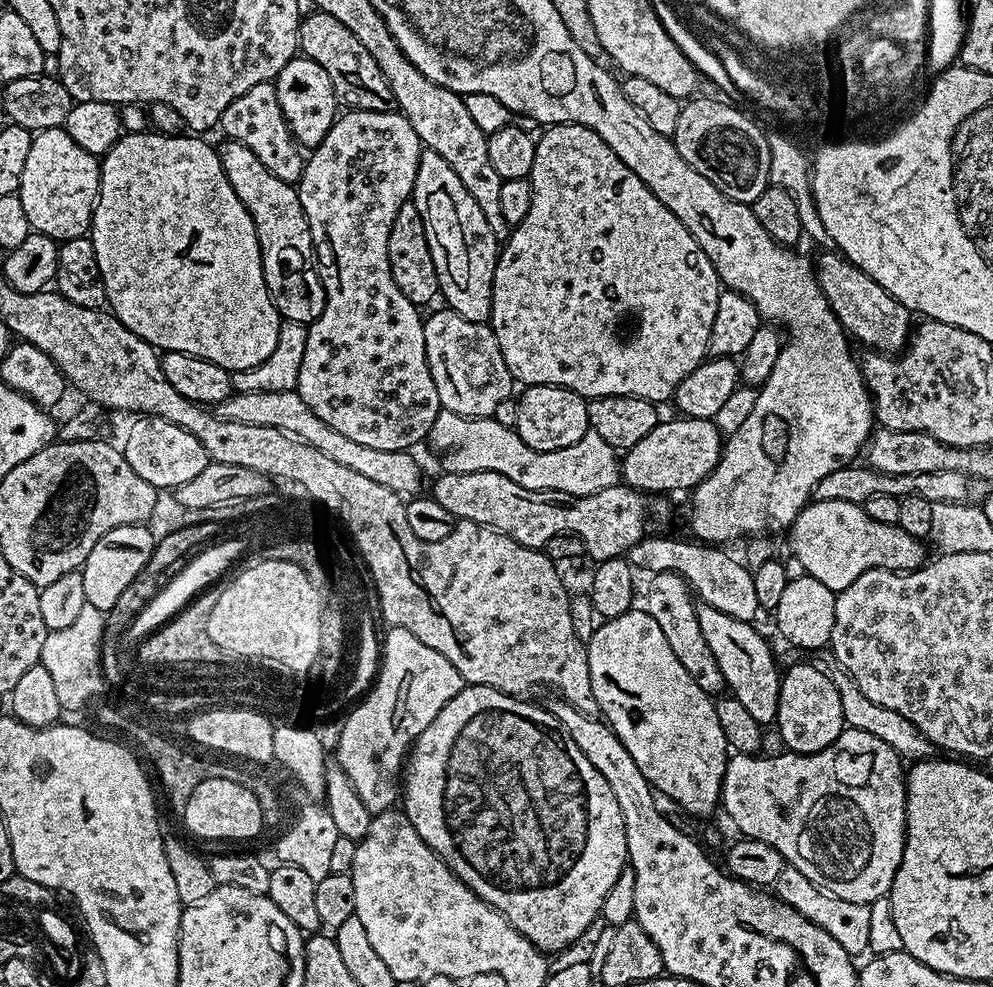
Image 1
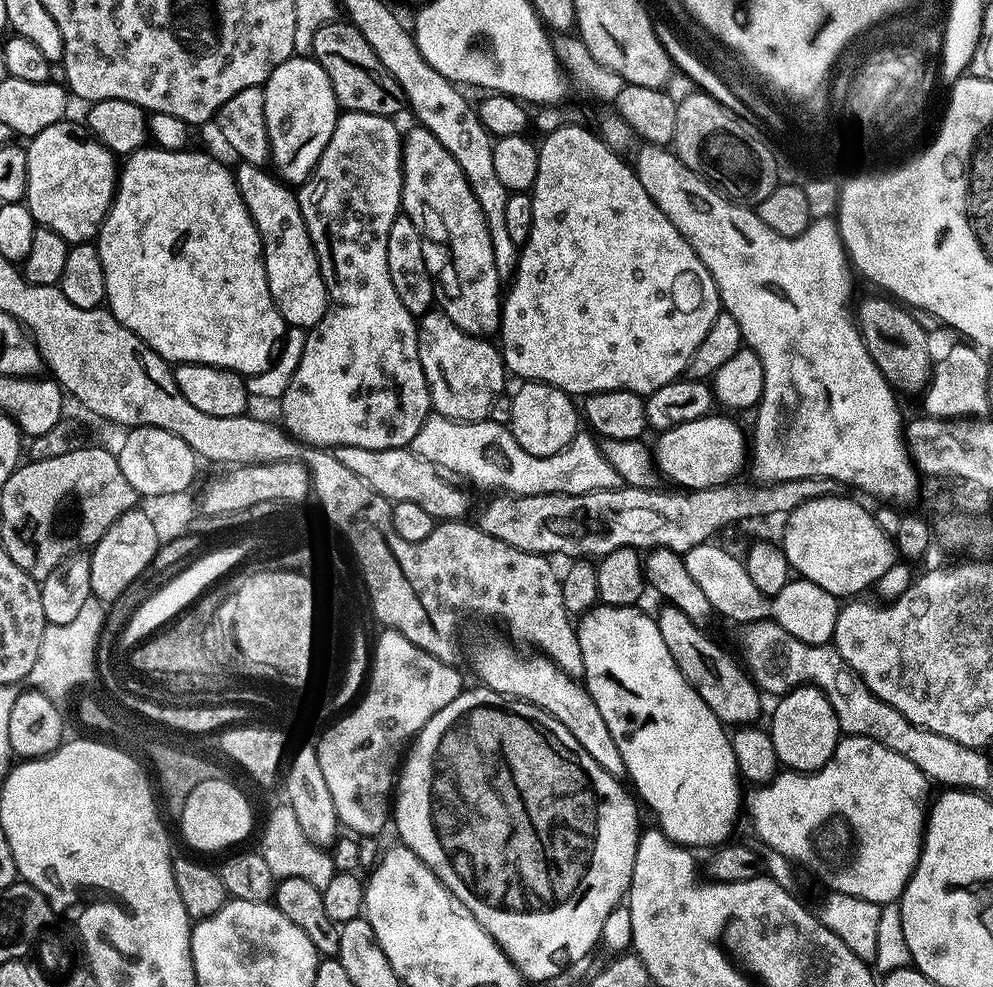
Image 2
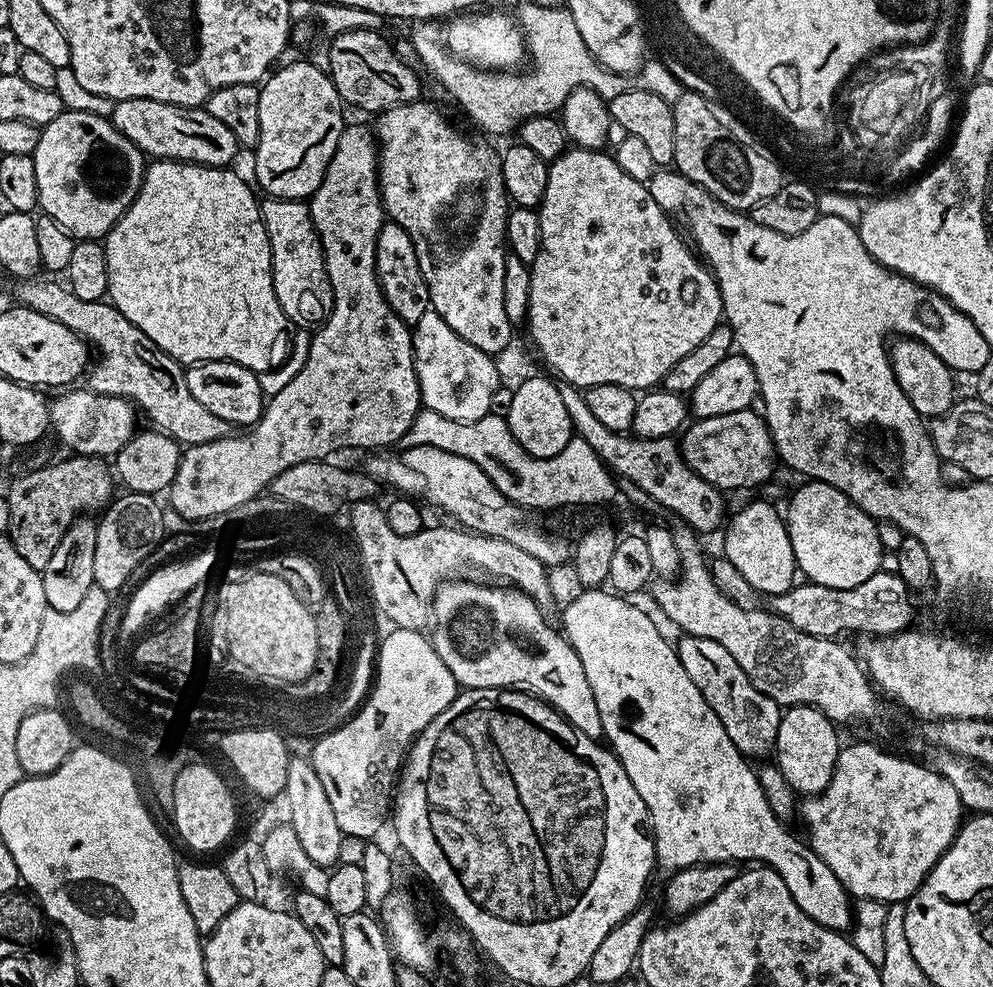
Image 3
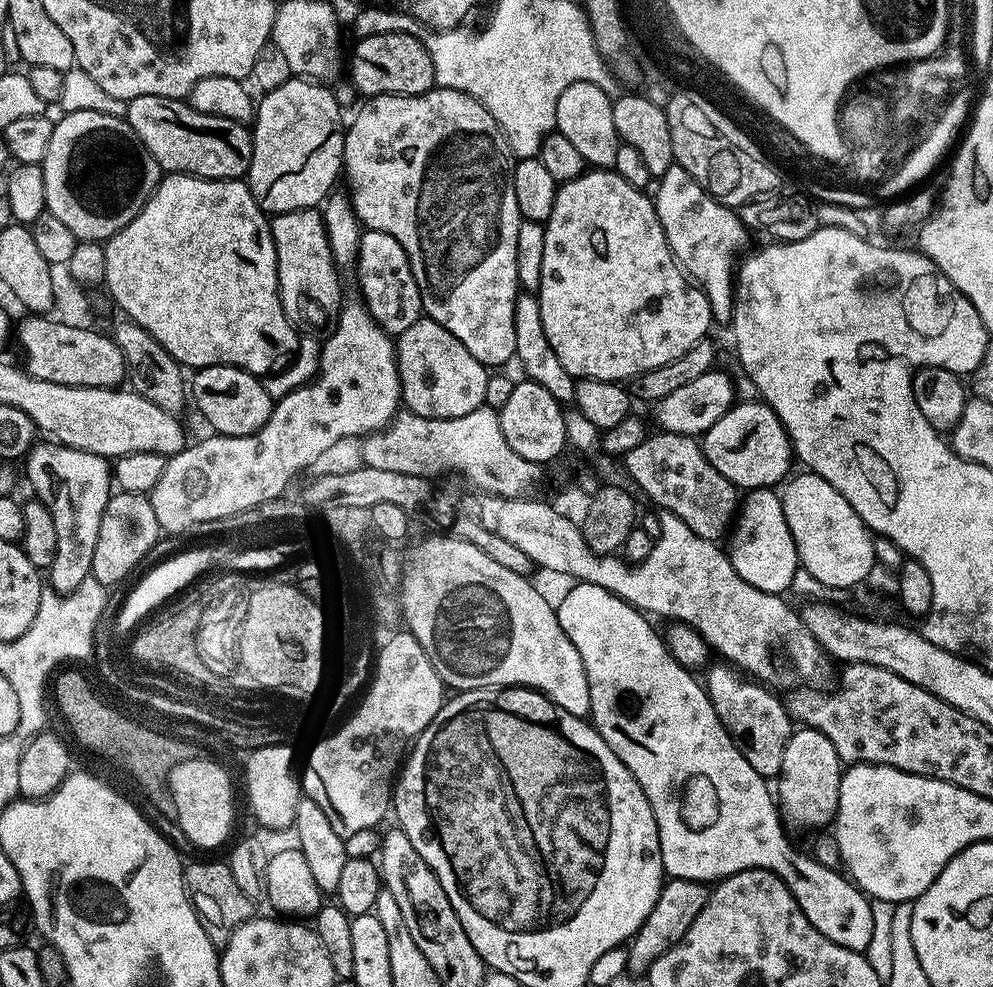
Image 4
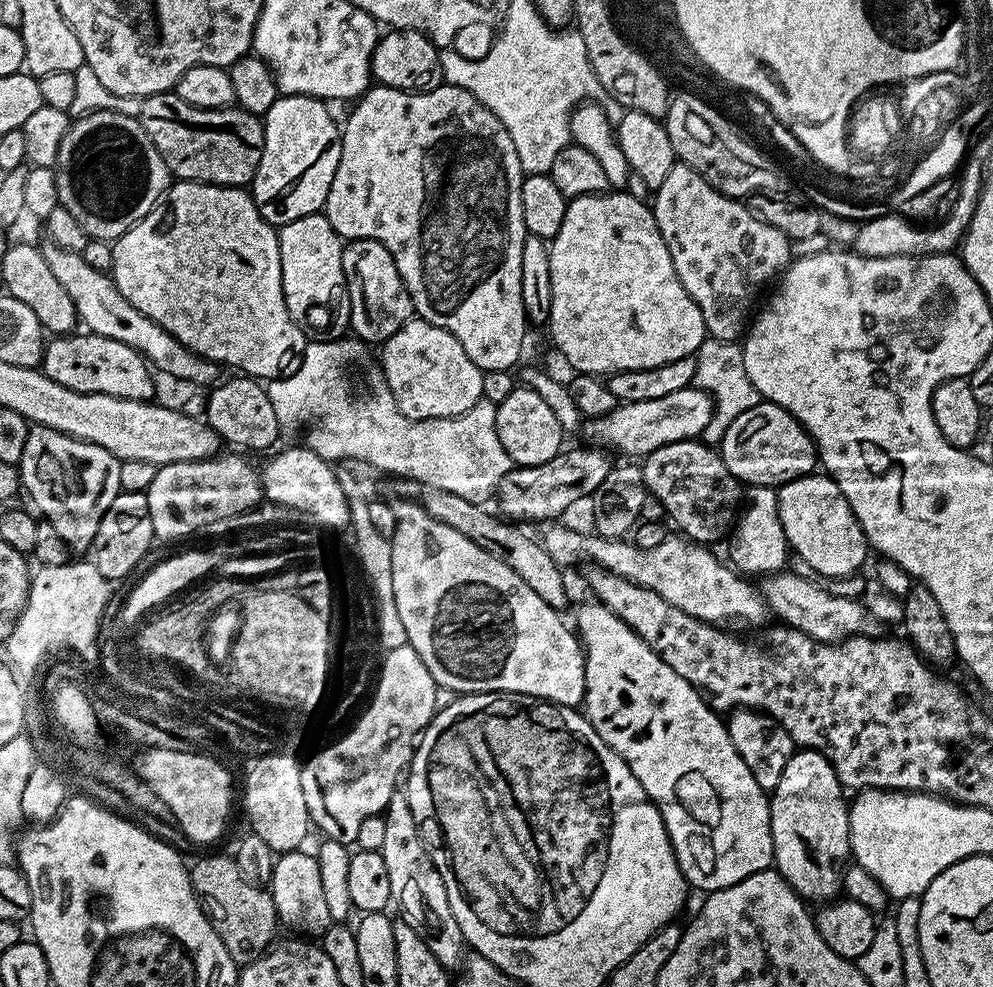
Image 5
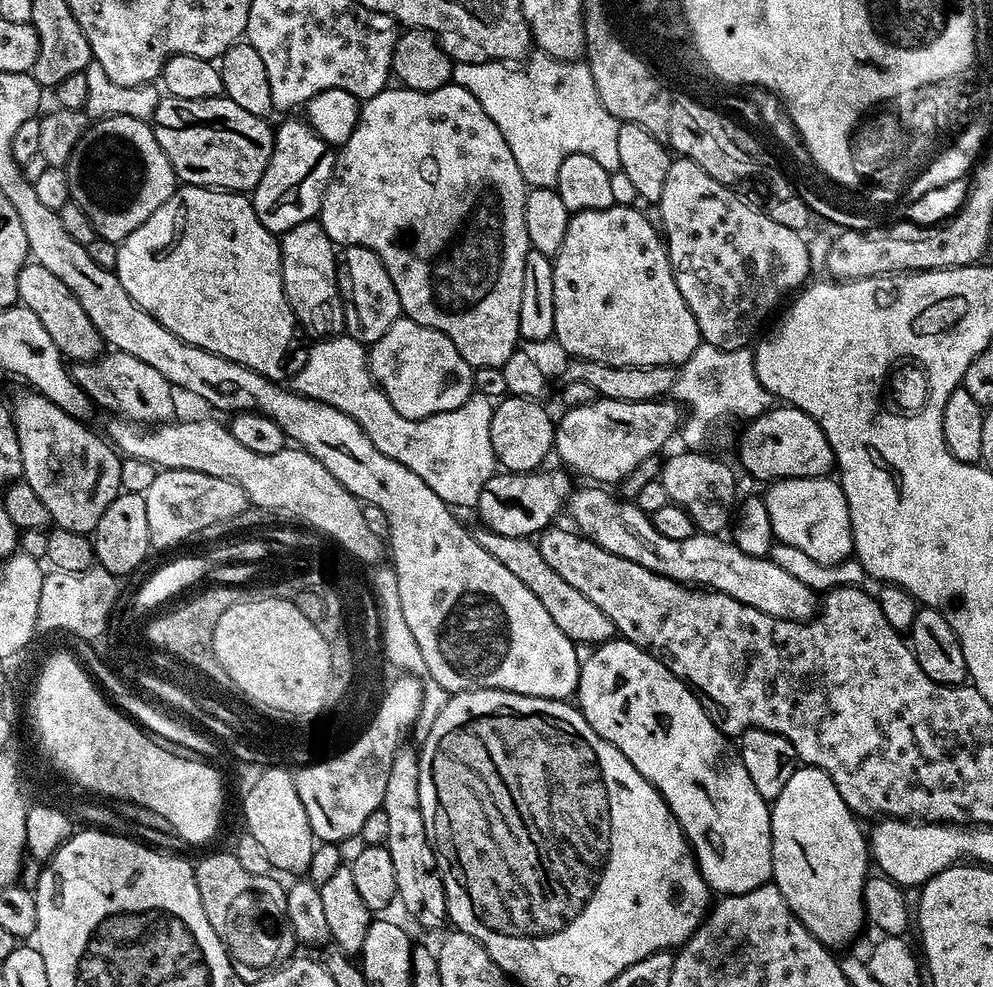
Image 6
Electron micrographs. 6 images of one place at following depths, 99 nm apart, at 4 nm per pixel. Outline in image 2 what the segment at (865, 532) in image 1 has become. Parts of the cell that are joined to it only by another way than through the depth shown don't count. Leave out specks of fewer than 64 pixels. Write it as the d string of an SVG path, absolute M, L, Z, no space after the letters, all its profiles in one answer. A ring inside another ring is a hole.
M843 494L802 502L787 513L782 547L789 569L797 577L817 583L837 598L856 598L871 589L898 562L893 537L878 526L875 515Z

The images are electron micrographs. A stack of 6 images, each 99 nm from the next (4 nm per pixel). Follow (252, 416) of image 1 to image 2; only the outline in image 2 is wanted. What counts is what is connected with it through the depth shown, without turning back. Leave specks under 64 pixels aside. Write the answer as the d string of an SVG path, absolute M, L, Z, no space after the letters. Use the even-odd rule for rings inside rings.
M344 446L335 449L335 453L348 470L353 470L354 474L358 474L390 502L415 502L429 511L432 517L442 522L451 522L466 516L470 502L465 492L442 477L443 473L437 465L422 459L409 447L365 450L358 446Z

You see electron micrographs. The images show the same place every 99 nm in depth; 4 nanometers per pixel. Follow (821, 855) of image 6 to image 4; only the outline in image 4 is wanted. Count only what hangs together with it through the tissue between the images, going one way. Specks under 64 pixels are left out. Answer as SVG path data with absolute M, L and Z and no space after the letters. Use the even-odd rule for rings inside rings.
M797 727L791 738L786 742L786 754L782 754L782 770L778 777L778 807L780 815L787 827L792 828L816 828L812 830L824 830L836 819L838 810L838 798L840 797L840 777L842 775L842 762L834 750L834 742L826 738L813 728Z

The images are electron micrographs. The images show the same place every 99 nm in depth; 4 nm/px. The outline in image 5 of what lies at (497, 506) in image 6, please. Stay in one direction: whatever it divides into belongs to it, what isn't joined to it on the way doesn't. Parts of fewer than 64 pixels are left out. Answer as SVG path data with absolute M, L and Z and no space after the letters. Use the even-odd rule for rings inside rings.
M570 448L550 458L550 462L542 462L542 466L529 468L516 466L511 472L505 474L495 490L494 500L495 503L500 503L499 511L509 521L555 521L578 498L592 496L598 490L598 486L602 486L606 474L610 474L614 466L614 460L611 460L613 457L600 450L591 452L588 448Z

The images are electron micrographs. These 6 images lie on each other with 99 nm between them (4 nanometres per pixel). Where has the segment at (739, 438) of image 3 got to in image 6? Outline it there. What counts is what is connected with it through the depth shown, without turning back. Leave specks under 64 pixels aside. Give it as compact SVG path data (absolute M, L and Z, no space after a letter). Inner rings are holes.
M773 406L743 426L744 433L740 436L740 464L756 480L771 482L828 476L836 468L836 455L822 426L818 426L818 422L814 422L814 418L810 418L810 414L802 410L791 406Z

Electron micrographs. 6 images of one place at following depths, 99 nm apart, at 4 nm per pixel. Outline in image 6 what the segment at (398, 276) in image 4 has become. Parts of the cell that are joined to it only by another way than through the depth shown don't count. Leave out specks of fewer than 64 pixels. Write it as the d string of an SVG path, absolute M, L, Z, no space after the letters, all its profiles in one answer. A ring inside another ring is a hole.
M349 244L341 247L336 253L336 277L344 307L345 333L365 346L378 342L378 338L382 338L382 334L386 334L402 316L398 290L394 290L394 282L390 274L386 274L382 258L366 246Z

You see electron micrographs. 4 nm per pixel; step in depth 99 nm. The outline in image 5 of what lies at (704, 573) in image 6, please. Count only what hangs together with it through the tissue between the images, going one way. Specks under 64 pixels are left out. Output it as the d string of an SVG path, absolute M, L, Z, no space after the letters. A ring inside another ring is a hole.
M791 570L777 572L763 581L762 595L769 613L776 616L781 625L798 630L812 640L827 644L839 644L852 636L879 636L882 629L868 608L859 599L832 594L823 583L799 577Z

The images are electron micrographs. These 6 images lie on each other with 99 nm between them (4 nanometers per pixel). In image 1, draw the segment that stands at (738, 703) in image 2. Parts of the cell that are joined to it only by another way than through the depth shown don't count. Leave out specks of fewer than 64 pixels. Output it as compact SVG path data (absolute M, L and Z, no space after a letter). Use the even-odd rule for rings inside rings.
M658 572L649 580L652 581L648 584L646 611L650 618L658 622L666 642L670 642L670 650L674 650L678 662L682 662L686 674L690 674L690 678L698 682L702 691L709 694L719 693L725 687L724 679L714 662L714 654L710 654L710 646L706 646L706 638L702 638L702 626L698 626L696 613L697 601L688 581L677 572Z

